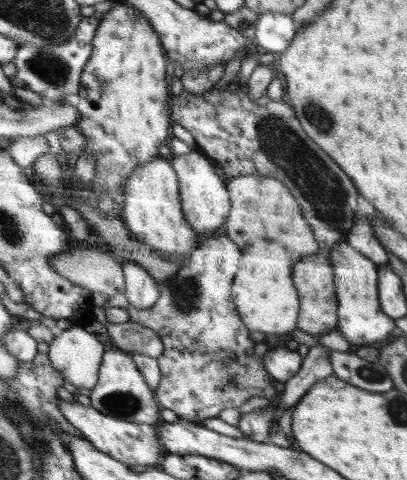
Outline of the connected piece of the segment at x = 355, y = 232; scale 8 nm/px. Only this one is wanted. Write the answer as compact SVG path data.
M356 212L354 220L355 223L352 224L351 231L347 236L347 243L352 248L358 249L364 256L375 261L378 266L388 264L389 256L386 249L379 243L366 214Z

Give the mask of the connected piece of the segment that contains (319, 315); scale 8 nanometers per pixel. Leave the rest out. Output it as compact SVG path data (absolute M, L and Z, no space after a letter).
M322 252L308 255L296 263L296 288L300 288L300 330L321 336L338 327L338 294L335 293L335 274L330 260Z

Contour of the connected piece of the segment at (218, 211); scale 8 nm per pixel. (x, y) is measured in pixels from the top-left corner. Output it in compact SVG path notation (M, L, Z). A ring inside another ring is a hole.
M198 149L188 154L172 157L174 170L179 174L179 196L182 199L183 216L195 232L204 234L220 228L230 215L230 192L226 192L224 182L214 172L210 162L198 154Z

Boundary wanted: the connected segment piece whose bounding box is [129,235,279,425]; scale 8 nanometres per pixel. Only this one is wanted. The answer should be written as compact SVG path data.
M226 235L202 240L167 287L166 296L148 310L130 310L129 314L132 321L154 330L163 342L163 354L157 358L161 372L161 381L156 388L159 403L192 424L199 425L200 420L217 417L227 408L238 408L250 398L260 396L274 401L279 394L271 383L273 378L263 361L254 354L254 342L248 338L248 330L236 312L234 297L230 296L230 290L234 287L234 274L238 274L242 256L234 242Z

